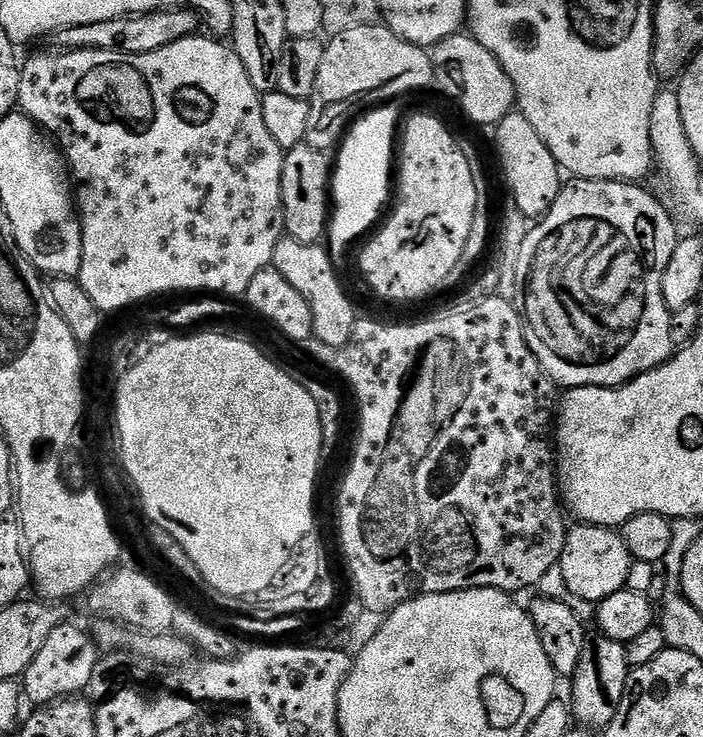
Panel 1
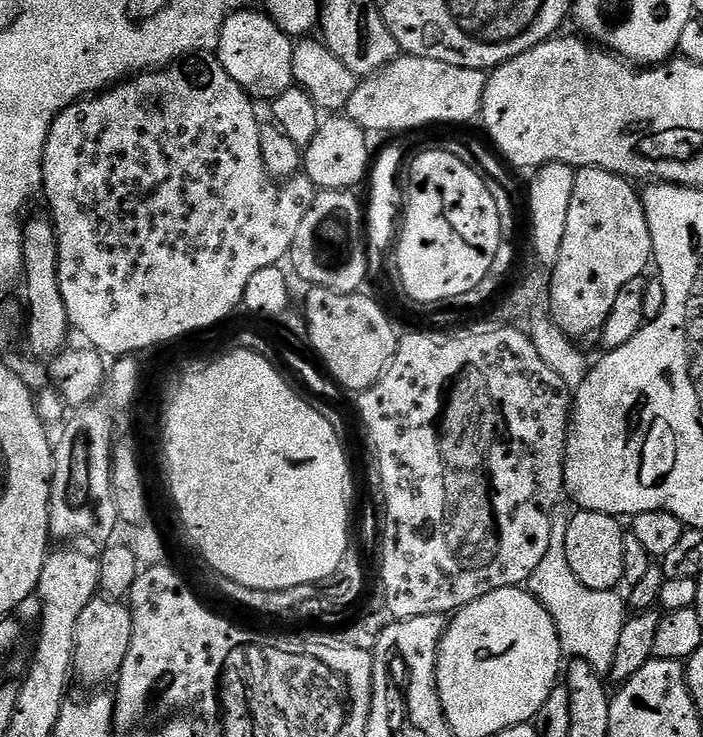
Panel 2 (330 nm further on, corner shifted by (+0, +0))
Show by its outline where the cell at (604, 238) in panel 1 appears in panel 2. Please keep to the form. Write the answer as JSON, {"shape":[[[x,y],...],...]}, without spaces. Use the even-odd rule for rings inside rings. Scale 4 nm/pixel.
{"shape":[[[601,168],[579,169],[574,178],[566,238],[562,238],[558,262],[551,269],[552,284],[546,297],[553,323],[568,337],[597,335],[610,318],[622,286],[641,279],[653,263],[644,202],[641,193],[628,184],[625,177]]]}

